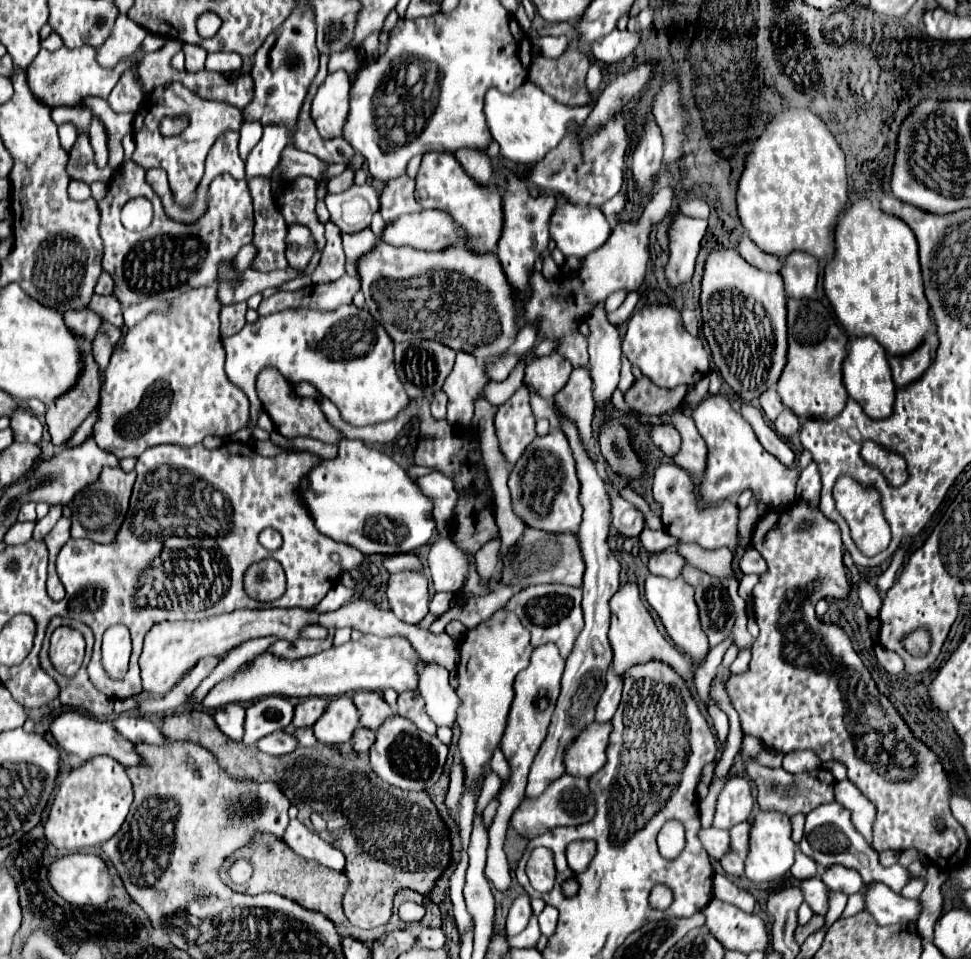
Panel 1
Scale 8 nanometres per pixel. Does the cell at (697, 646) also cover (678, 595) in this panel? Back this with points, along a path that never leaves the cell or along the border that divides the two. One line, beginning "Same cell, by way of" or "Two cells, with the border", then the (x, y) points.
Same cell, by way of (679, 624)

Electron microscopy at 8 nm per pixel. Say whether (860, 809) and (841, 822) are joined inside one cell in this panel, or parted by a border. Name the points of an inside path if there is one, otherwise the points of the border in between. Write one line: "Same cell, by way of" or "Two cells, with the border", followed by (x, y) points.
Two cells, with the border (834, 802), (840, 803), (846, 810), (850, 811), (850, 816), (854, 828), (856, 828), (856, 830), (865, 838), (865, 841), (870, 846), (874, 846)

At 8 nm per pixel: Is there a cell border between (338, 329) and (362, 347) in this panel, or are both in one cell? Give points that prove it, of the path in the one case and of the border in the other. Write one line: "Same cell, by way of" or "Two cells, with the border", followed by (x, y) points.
Same cell, by way of (339, 349)

